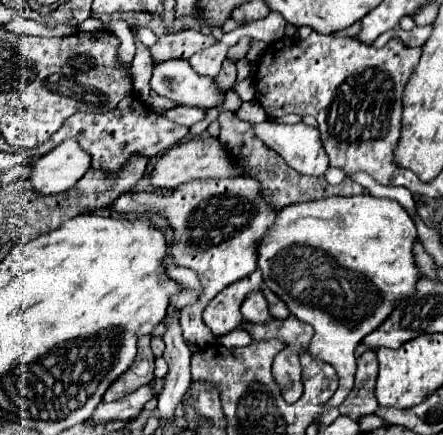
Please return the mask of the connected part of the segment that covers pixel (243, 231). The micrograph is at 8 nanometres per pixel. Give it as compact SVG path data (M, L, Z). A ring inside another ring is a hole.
M232 176L222 180L194 180L182 184L170 194L146 194L126 192L110 208L112 212L152 212L164 214L172 228L170 256L178 266L190 268L198 274L202 294L194 304L180 308L180 324L186 340L194 340L200 348L208 348L216 342L208 326L202 322L202 312L208 302L226 286L246 278L256 270L256 244L260 236L272 226L278 212L272 212L264 198L258 194L260 184L250 176Z

